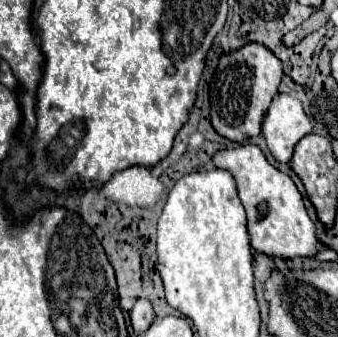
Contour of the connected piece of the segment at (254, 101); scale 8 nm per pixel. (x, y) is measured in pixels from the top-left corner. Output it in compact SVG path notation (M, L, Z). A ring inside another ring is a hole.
M245 44L239 50L223 54L211 82L211 124L217 134L243 144L251 136L259 136L265 112L277 94L283 68L281 60L261 44Z

